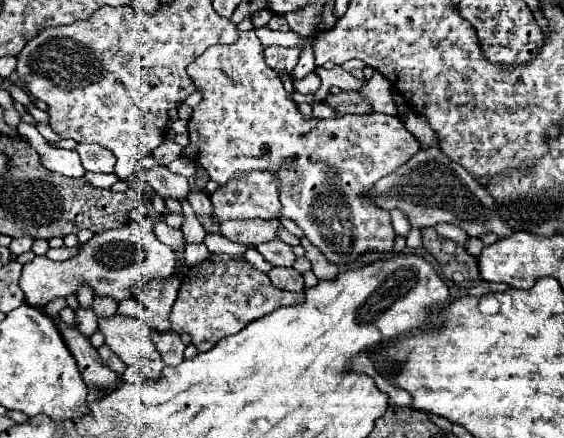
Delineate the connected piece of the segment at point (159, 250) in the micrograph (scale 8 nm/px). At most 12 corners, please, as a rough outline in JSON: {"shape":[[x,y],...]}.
{"shape":[[153,219],[95,235],[69,261],[35,257],[19,287],[29,305],[87,283],[115,301],[175,273]]}

